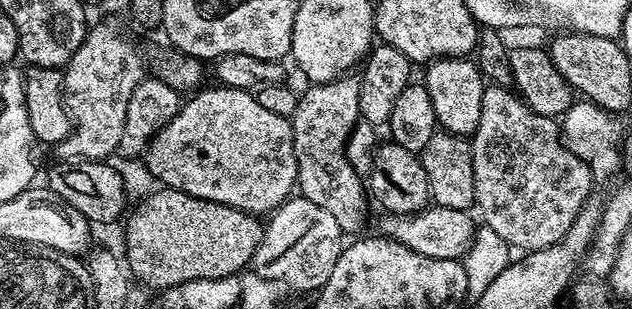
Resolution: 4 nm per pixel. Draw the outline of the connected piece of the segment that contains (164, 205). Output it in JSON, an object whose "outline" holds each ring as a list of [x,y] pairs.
{"outline":[[[157,190],[135,211],[133,208],[125,220],[127,223],[124,263],[133,278],[135,275],[144,286],[155,287],[155,292],[161,293],[167,287],[175,287],[188,281],[238,275],[251,266],[264,230],[263,220],[259,216],[232,209],[232,205],[220,205],[211,199],[192,197],[183,191]]]}

